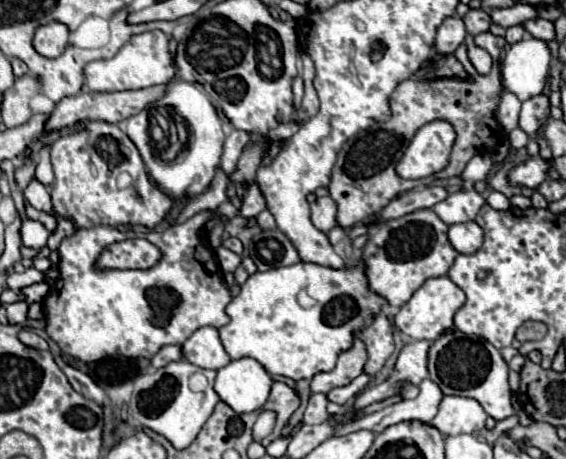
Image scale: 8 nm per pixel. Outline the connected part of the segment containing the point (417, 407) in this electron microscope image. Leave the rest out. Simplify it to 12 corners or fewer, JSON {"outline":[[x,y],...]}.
{"outline":[[424,378],[414,400],[396,402],[380,412],[338,426],[382,432],[386,426],[420,420],[430,422],[444,394]]}

